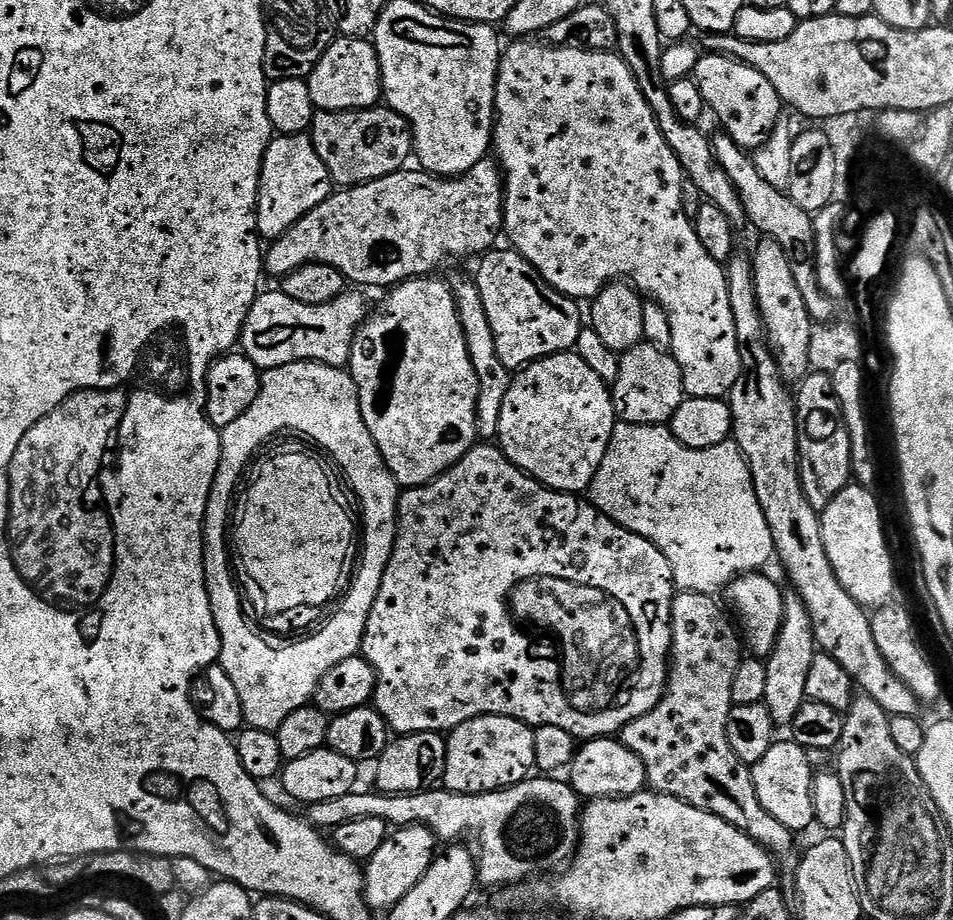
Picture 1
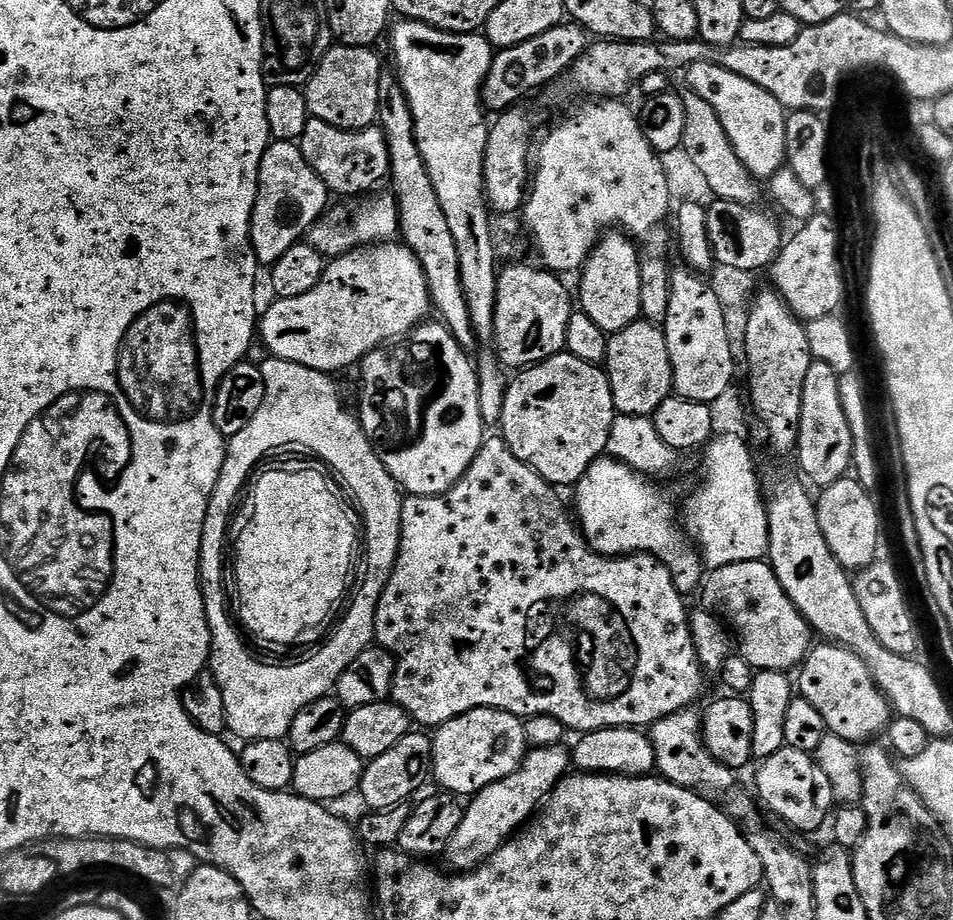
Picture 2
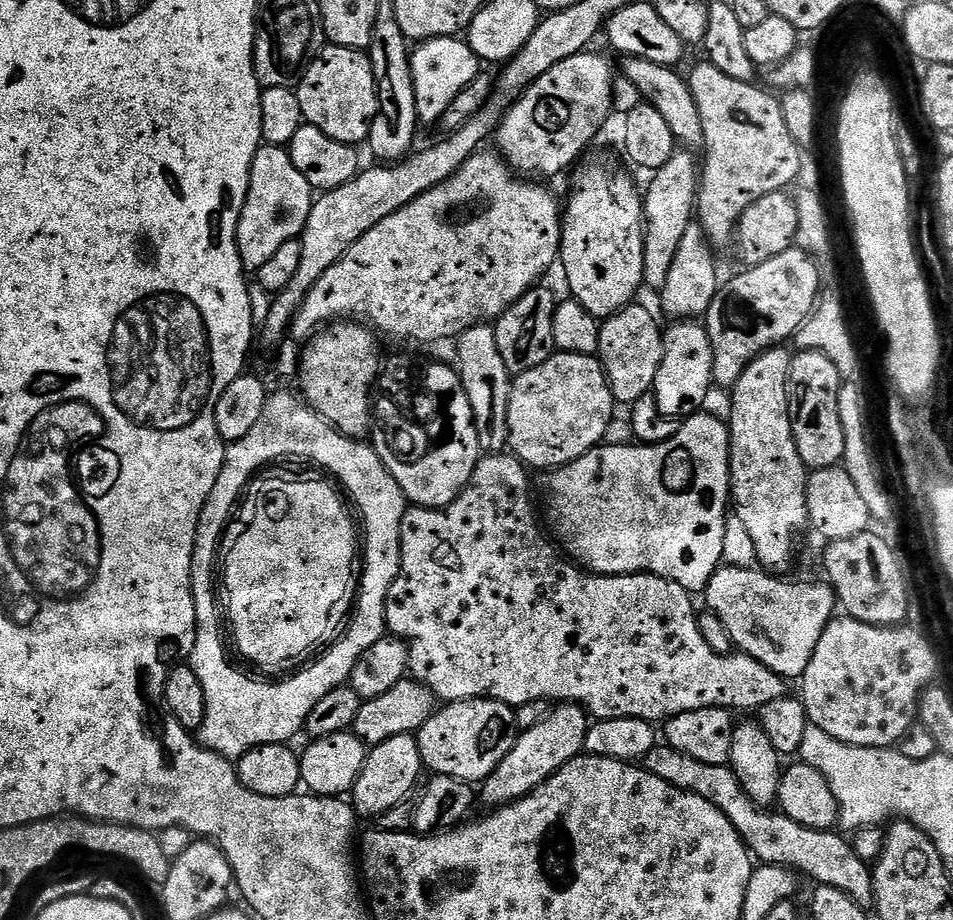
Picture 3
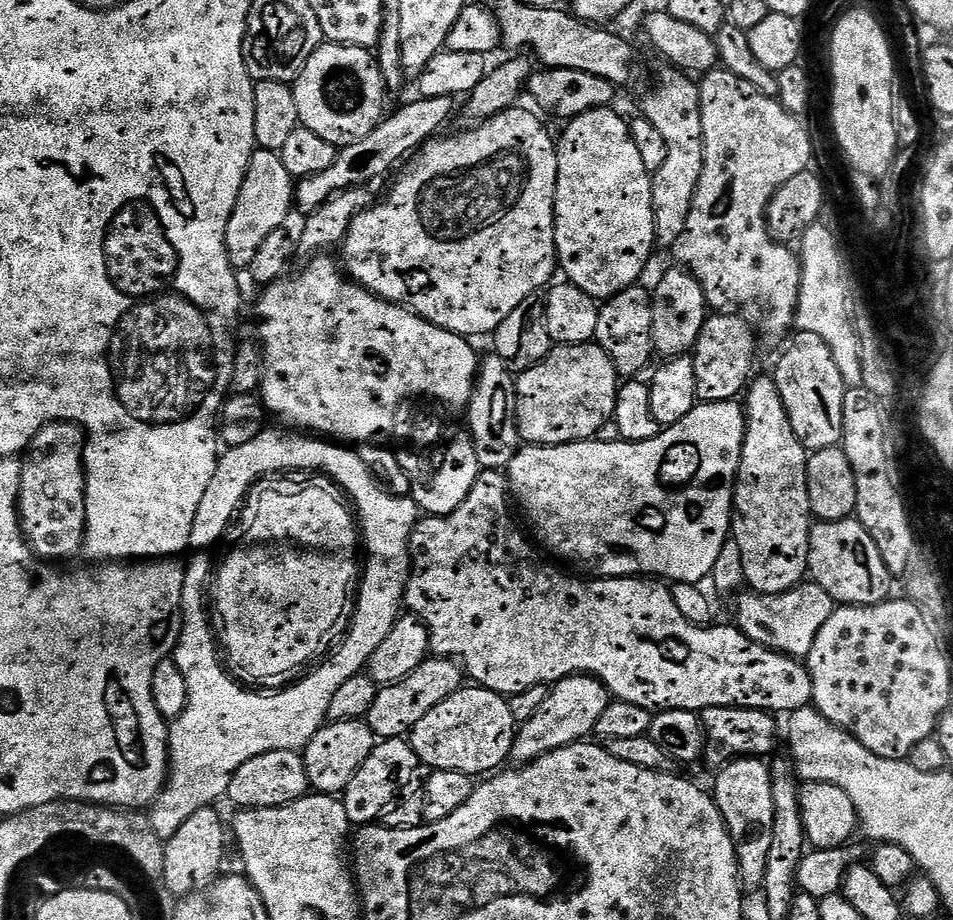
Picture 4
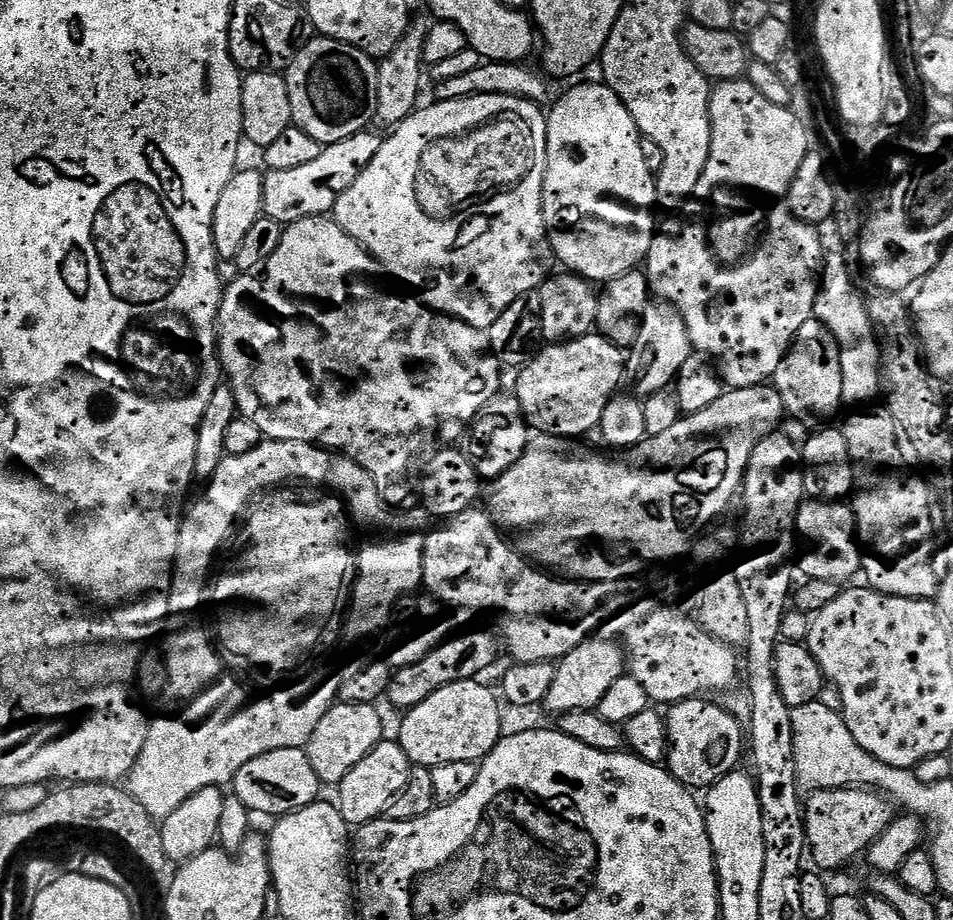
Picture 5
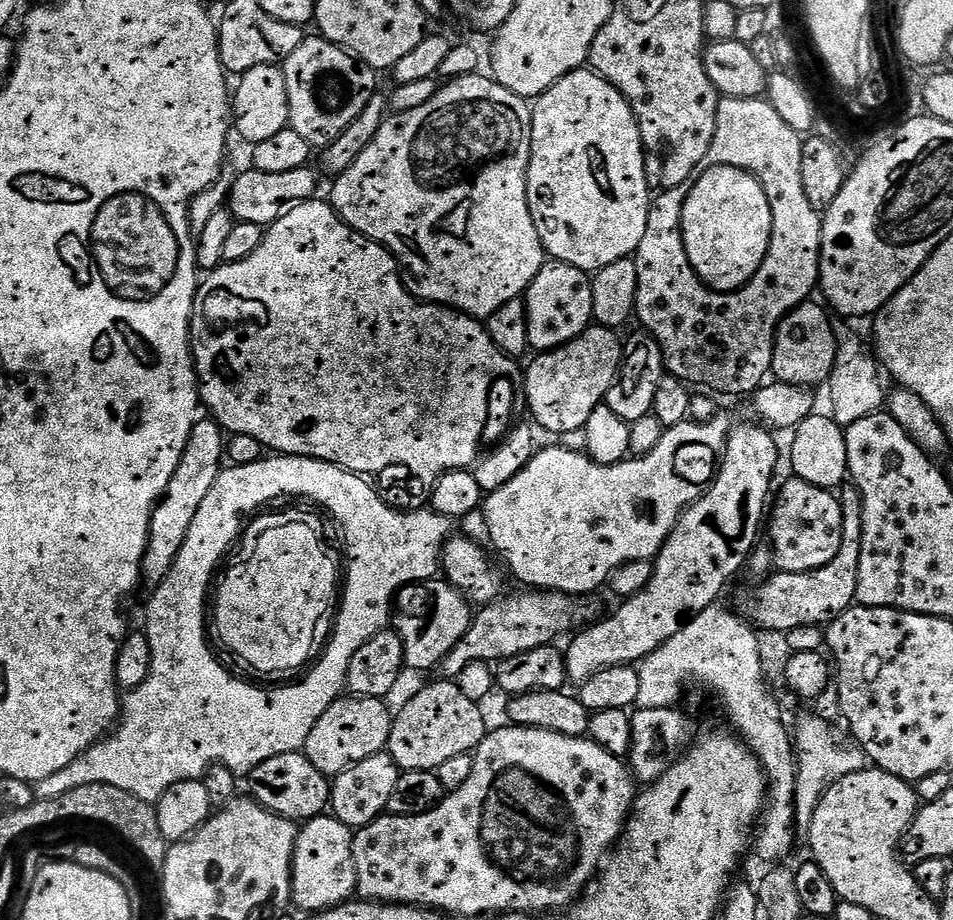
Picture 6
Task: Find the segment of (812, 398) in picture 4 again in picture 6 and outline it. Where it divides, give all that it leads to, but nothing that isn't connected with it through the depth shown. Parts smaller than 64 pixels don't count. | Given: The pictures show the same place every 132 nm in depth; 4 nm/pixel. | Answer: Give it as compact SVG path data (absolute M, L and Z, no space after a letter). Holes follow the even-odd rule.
M812 303L800 304L793 312L786 313L782 318L782 322L776 328L771 370L771 375L779 383L809 390L815 389L815 384L823 385L831 378L838 347L836 328L834 323L832 324L833 317L826 311L823 303Z

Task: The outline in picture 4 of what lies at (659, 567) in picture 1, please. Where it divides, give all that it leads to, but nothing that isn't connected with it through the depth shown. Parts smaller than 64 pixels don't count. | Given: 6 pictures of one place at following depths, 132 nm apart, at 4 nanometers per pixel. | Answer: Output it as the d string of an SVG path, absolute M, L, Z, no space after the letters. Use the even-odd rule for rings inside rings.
M486 468L481 471L474 482L474 490L448 516L425 515L416 521L416 529L412 531L412 571L408 578L408 588L404 591L404 604L411 615L420 617L428 627L428 643L431 651L440 658L451 658L459 662L465 673L472 676L477 685L497 692L502 697L511 698L514 694L522 694L522 690L530 690L530 686L539 684L553 685L556 681L583 674L594 676L607 686L609 693L622 702L634 702L634 706L642 706L649 710L690 710L703 713L705 708L757 708L773 714L791 714L812 704L812 679L807 667L795 656L784 656L769 648L752 641L746 633L735 626L716 628L717 626L701 626L691 624L682 618L682 610L674 604L671 587L667 583L657 582L652 578L584 578L588 580L571 580L564 572L559 572L552 564L547 564L540 557L541 549L531 539L527 540L516 529L512 521L510 505L510 489L507 475L503 471Z

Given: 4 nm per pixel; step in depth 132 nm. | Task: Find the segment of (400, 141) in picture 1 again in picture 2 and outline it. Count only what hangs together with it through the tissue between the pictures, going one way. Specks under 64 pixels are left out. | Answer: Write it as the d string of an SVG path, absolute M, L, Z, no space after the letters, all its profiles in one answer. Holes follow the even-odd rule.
M310 118L298 143L306 162L310 162L314 174L322 178L329 193L348 196L344 198L360 198L379 189L383 185L380 183L389 179L388 147L379 127L342 130L338 126L330 126L330 122Z

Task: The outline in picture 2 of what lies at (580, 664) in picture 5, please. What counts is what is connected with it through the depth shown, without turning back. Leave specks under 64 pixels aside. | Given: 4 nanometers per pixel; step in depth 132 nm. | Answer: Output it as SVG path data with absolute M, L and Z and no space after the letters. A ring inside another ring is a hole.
M557 746L554 748L532 748L525 752L524 760L516 770L506 778L498 782L490 782L481 792L476 793L467 801L462 822L458 822L458 830L454 830L454 838L444 847L443 859L448 859L447 867L457 873L470 872L479 864L484 864L489 856L495 854L507 840L511 840L517 832L521 831L533 819L534 813L547 800L557 782L564 779L570 772L570 752L567 747Z

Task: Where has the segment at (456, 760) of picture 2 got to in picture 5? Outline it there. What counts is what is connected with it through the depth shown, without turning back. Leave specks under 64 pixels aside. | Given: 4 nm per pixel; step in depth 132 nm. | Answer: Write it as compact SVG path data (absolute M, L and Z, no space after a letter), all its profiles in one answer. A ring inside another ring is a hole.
M479 679L459 680L450 686L442 686L442 690L434 690L426 702L418 702L418 706L403 713L398 743L402 750L406 750L406 758L413 766L431 770L446 762L479 762L494 750L502 735L501 701L495 691L492 693L480 683L484 682Z

